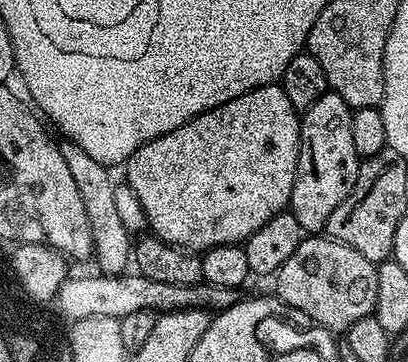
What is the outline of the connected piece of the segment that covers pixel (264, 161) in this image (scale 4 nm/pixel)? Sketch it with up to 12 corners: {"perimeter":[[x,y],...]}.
{"perimeter":[[281,83],[124,165],[149,231],[245,242],[287,211],[300,112]]}

